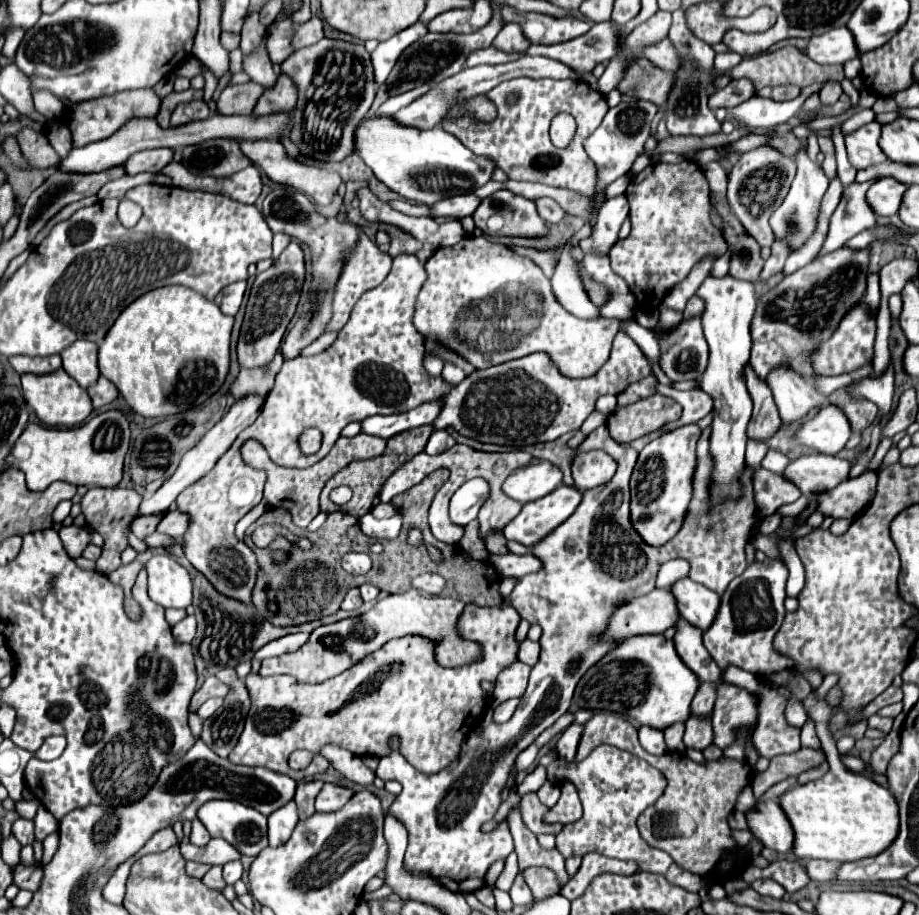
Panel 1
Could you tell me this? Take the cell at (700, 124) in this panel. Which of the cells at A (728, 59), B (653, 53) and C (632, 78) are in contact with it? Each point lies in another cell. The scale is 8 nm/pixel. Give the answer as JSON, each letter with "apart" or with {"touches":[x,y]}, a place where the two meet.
{"A":{"touches":[713,64]},"B":{"touches":[676,51]},"C":{"touches":[670,88]}}

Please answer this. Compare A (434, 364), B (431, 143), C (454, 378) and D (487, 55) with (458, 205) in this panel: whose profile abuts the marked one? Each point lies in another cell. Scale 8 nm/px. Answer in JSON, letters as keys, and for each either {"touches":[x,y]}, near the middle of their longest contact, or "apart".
{"A":"apart","B":{"touches":[450,196]},"C":"apart","D":"apart"}

